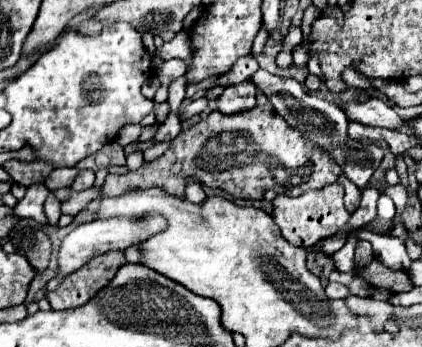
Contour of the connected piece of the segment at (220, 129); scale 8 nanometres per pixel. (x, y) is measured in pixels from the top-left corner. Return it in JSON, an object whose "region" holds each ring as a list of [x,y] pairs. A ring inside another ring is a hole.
{"region":[[[265,103],[239,115],[213,111],[207,119],[179,133],[171,141],[171,147],[153,163],[125,175],[107,175],[103,195],[123,195],[129,189],[159,187],[167,189],[173,197],[183,197],[187,183],[197,181],[211,189],[221,189],[235,199],[255,201],[263,199],[263,193],[269,189],[279,195],[299,197],[309,189],[323,189],[325,185],[337,183],[341,175],[341,167],[329,153],[321,153],[317,145],[309,145],[297,129],[289,127],[273,105]]]}

